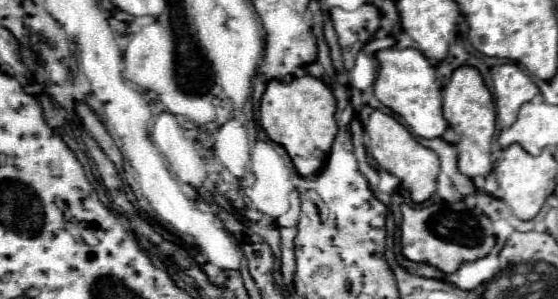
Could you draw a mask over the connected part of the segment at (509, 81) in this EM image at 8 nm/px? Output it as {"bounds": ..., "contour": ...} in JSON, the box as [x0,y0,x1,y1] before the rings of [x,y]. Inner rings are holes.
{"bounds":[492,64,540,126],"contour":[[[500,64],[492,68],[494,96],[498,122],[510,126],[516,120],[516,114],[524,102],[530,102],[540,90],[534,80],[522,72],[518,64]]]}

